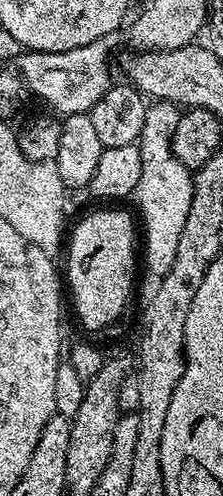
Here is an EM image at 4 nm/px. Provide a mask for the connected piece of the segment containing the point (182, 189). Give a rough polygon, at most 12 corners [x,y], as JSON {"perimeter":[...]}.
{"perimeter":[[147,105],[140,258],[172,268],[194,175],[172,152],[179,107]]}

